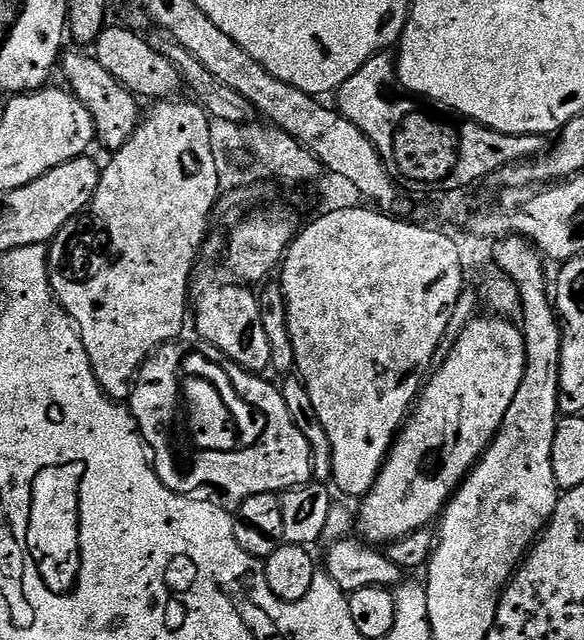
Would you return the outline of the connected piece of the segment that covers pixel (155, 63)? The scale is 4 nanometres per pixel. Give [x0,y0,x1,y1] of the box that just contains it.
[94,26,182,101]

